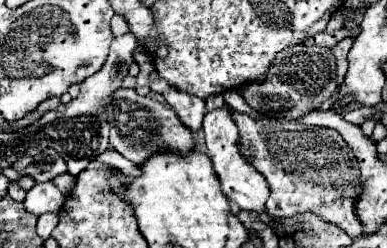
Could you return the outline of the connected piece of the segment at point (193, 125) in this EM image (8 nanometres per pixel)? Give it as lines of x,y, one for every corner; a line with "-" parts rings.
155,73
155,77
149,75
149,85
151,91
161,93
165,97
165,101
173,107
173,111
177,113
177,117
181,119
181,123
191,131
191,133
201,133
201,123
205,117
205,101
193,95
187,95
183,91
177,91
175,87
169,87
161,77

